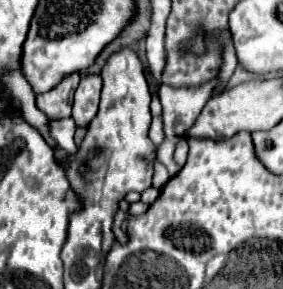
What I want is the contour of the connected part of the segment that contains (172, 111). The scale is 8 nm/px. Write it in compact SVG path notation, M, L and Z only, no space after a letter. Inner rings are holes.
M218 80L202 84L198 88L170 88L166 84L160 86L160 102L164 108L164 142L158 146L158 160L168 168L168 172L176 174L176 162L172 160L176 142L186 136L192 122L200 116L200 110L212 96Z

